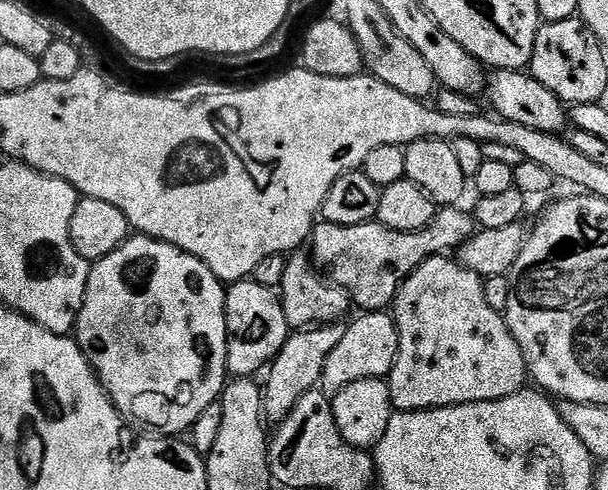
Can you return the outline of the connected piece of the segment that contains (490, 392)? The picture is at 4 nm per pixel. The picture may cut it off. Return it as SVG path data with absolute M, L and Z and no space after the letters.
M450 256L424 260L398 289L392 303L398 329L398 355L390 369L390 399L395 411L435 410L512 396L528 382L524 352L512 336L505 317L488 304L484 279Z

